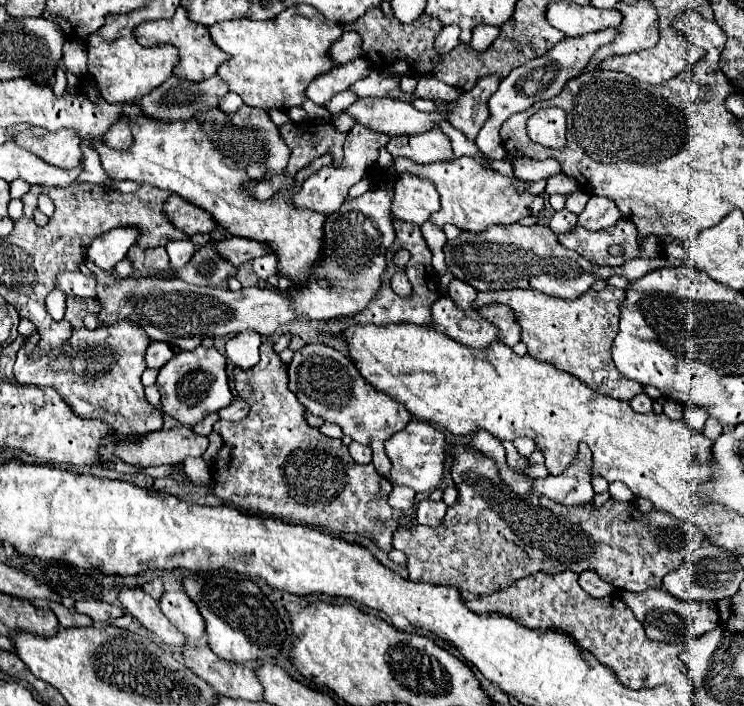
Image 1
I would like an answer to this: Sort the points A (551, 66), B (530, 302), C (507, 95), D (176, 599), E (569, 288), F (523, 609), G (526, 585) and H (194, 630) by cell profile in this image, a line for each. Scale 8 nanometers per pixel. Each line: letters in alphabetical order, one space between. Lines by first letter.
A C
B
D H
E
F G

